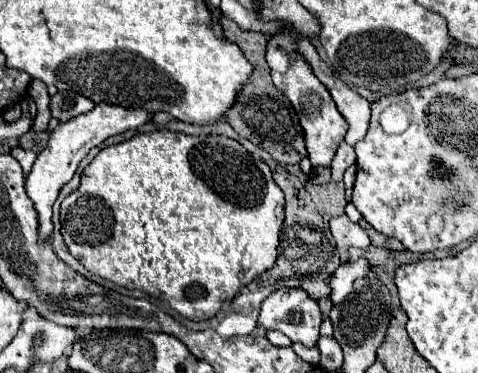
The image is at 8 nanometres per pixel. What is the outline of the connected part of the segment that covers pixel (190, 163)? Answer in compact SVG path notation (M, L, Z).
M159 129L153 133L139 133L129 141L105 147L97 153L97 157L85 167L81 175L81 185L77 191L69 193L61 203L61 235L69 253L83 263L93 275L113 281L125 289L139 289L151 297L167 301L179 315L191 321L203 321L215 317L221 307L231 301L243 285L249 285L257 275L269 271L277 259L277 245L279 233L283 225L285 199L283 191L271 177L271 169L265 163L255 163L251 153L235 139L221 137L221 135L207 135L207 137L189 137L185 133L173 133L167 129Z

